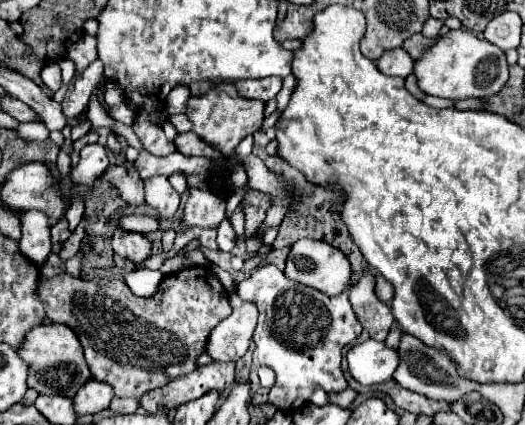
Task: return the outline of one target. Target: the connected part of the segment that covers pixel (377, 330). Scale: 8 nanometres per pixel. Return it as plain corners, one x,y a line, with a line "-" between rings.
364,269
364,275
352,285
348,299
358,321
370,333
370,337
376,341
384,341
394,323
394,317
390,307
382,303
374,293
376,275
378,273
374,269

